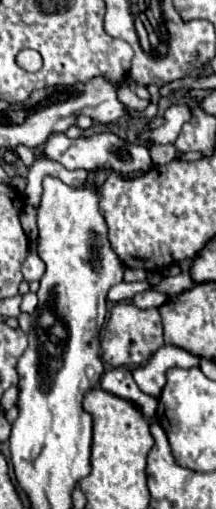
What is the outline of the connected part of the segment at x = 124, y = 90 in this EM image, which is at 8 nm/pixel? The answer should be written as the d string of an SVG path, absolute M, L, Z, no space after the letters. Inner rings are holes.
M129 84L120 85L117 95L124 105L134 108L137 111L143 111L150 104L150 101L140 99L130 88Z

